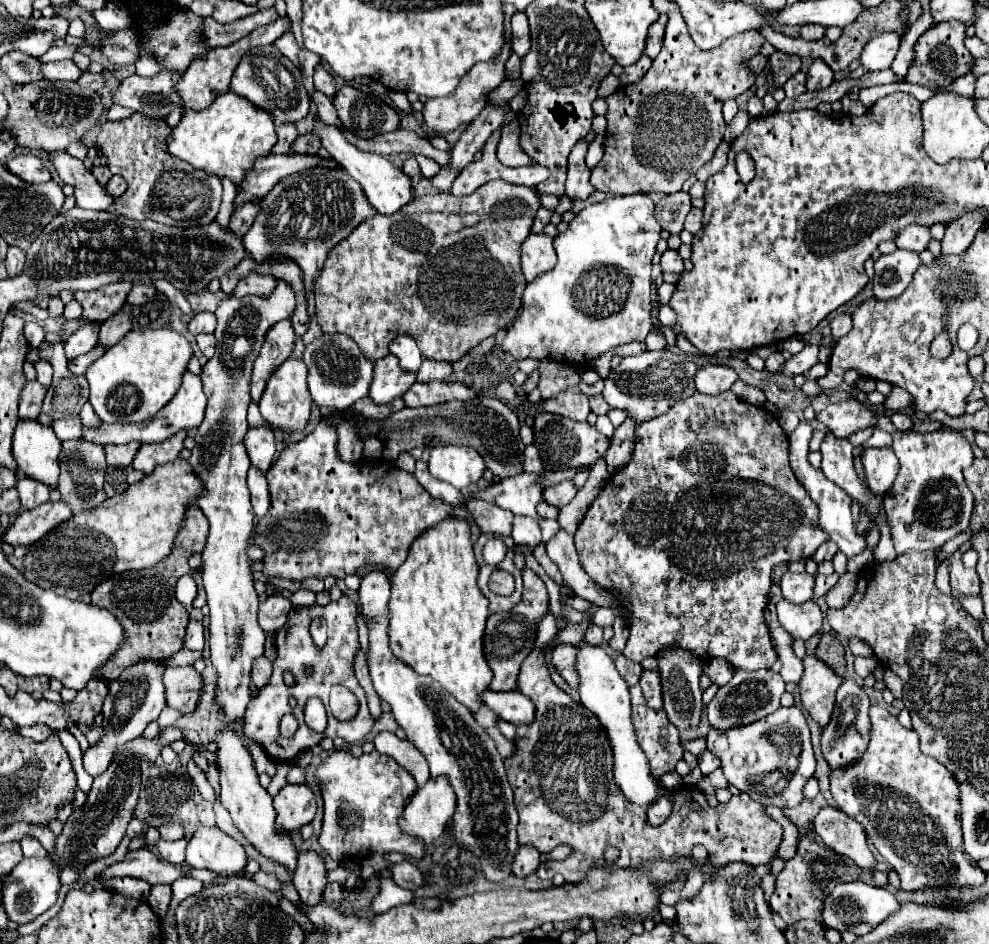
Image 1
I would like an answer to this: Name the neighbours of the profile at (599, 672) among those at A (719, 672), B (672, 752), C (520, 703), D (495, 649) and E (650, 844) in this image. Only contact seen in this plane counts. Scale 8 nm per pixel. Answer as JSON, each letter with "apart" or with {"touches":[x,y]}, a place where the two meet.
{"A":"apart","B":{"touches":[635,735]},"C":"apart","D":"apart","E":{"touches":[612,756]}}

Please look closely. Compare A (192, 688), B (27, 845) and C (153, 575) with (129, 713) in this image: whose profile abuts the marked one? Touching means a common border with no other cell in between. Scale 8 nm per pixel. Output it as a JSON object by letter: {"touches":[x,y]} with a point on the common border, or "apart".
{"A":{"touches":[164,688]},"B":"apart","C":{"touches":[134,664]}}

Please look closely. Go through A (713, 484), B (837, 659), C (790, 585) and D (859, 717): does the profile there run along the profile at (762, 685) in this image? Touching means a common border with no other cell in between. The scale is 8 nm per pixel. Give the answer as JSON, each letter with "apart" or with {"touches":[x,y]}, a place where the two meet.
{"A":{"touches":[752,670]},"B":"apart","C":"apart","D":"apart"}

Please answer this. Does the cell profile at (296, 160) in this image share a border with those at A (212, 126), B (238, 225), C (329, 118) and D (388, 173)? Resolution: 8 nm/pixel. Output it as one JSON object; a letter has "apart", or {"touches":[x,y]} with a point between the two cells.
{"A":{"touches":[253,168]},"B":{"touches":[247,201]},"C":"apart","D":{"touches":[337,162]}}

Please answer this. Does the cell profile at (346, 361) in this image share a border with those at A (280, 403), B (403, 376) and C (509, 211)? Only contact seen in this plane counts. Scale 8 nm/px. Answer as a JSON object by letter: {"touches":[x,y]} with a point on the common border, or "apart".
{"A":{"touches":[306,380]},"B":{"touches":[372,378]},"C":{"touches":[353,340]}}

